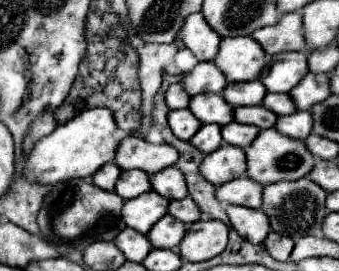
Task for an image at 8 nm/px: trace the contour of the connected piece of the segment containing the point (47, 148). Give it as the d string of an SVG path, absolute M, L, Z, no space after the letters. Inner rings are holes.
M86 109L76 115L72 121L58 125L48 137L40 139L28 161L26 161L26 177L34 183L56 185L66 179L84 179L92 177L102 165L114 163L116 149L122 141L122 133L114 121L114 113L110 109Z

